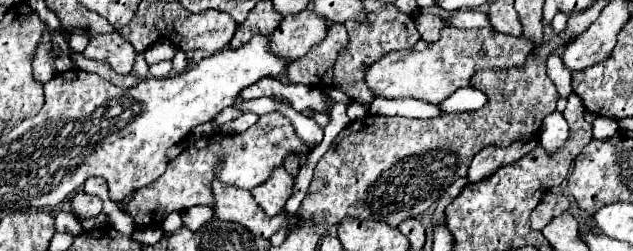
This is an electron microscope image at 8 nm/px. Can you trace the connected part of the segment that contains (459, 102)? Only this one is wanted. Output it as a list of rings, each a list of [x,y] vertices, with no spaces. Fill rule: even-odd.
[[[468,86],[468,88],[456,90],[456,94],[446,98],[438,106],[442,112],[474,112],[474,110],[480,110],[486,102],[488,98],[484,92]]]

